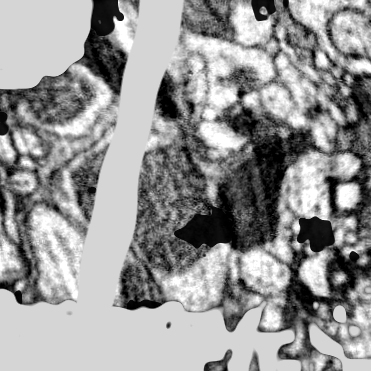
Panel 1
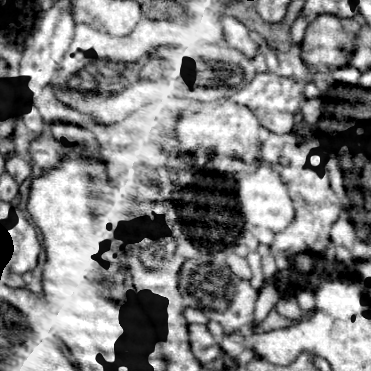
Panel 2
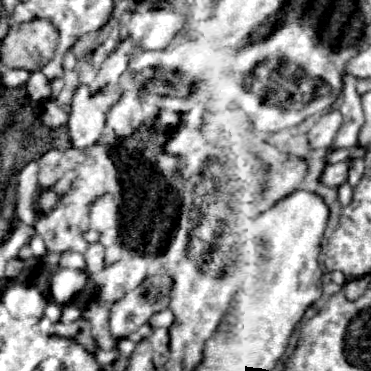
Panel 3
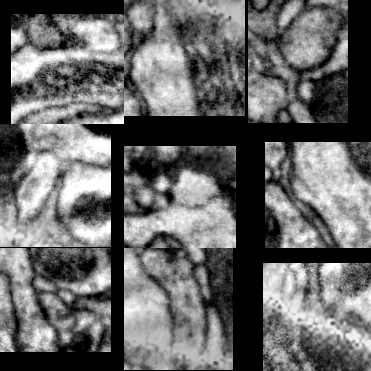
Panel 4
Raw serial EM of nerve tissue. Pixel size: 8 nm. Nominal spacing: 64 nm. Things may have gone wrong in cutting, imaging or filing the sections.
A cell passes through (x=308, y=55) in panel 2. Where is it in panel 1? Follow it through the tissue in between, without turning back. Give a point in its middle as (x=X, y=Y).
(x=351, y=33)

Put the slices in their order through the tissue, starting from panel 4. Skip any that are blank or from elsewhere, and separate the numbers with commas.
4, 2, 3, 1

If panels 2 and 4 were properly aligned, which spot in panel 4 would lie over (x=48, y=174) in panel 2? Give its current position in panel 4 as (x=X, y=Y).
(x=157, y=47)

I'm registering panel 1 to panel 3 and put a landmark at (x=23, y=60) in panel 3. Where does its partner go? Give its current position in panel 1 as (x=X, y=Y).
(x=361, y=51)

